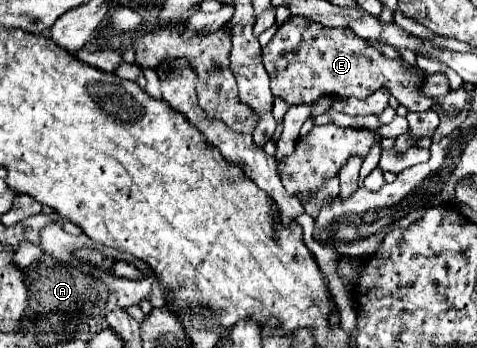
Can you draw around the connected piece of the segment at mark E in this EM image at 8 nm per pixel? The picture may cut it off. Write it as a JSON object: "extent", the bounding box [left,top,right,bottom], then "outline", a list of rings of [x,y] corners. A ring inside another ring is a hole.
{"extent":[262,16,436,112],"outline":[[[290,16],[274,34],[274,38],[262,48],[262,60],[264,68],[270,74],[272,82],[272,94],[286,100],[288,106],[296,104],[310,104],[318,100],[320,96],[354,96],[354,98],[368,98],[376,90],[384,88],[388,90],[402,106],[406,106],[410,112],[424,112],[436,104],[434,98],[422,96],[422,84],[424,80],[412,72],[410,64],[402,64],[398,58],[386,58],[380,48],[370,46],[368,40],[360,36],[352,36],[350,28],[326,28],[322,24],[316,24],[304,16]]]}

